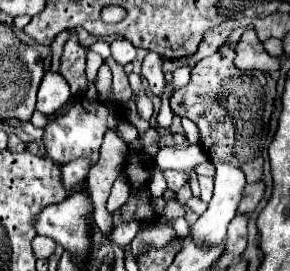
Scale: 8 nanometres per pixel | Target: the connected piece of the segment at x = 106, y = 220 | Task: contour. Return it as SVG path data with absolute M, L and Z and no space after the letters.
M110 133L110 135L106 135L104 145L102 145L102 163L98 167L94 167L94 171L90 171L86 177L88 193L94 203L94 221L104 235L102 243L106 243L106 233L112 227L112 217L106 211L106 199L110 195L112 183L124 169L126 157L128 157L126 143Z

